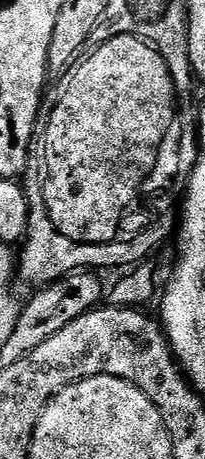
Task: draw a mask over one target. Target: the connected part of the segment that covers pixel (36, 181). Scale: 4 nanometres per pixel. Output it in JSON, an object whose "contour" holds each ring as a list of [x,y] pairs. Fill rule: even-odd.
{"contour":[[[30,165],[27,166],[24,178],[20,183],[21,189],[26,195],[26,204],[30,206],[30,212],[28,213],[26,233],[20,243],[22,252],[19,250],[16,255],[16,275],[21,282],[23,279],[30,289],[47,287],[72,273],[103,273],[102,271],[108,270],[109,267],[133,268],[143,261],[149,260],[149,255],[158,246],[163,246],[167,242],[162,235],[162,227],[158,227],[158,231],[153,231],[150,235],[142,235],[142,239],[136,239],[129,245],[117,243],[81,244],[64,237],[64,233],[60,233],[50,220],[42,192],[43,178],[43,172],[39,168],[37,171],[34,165]]]}

